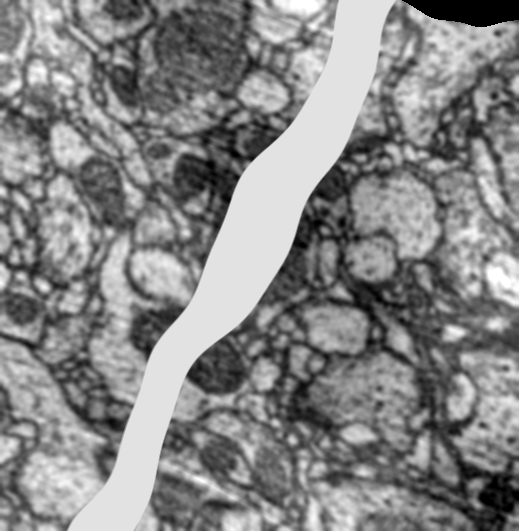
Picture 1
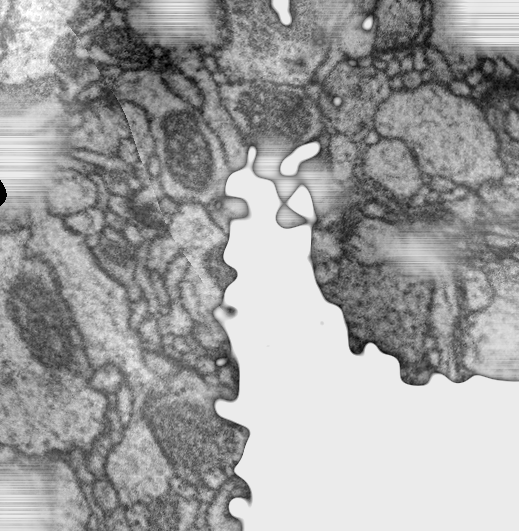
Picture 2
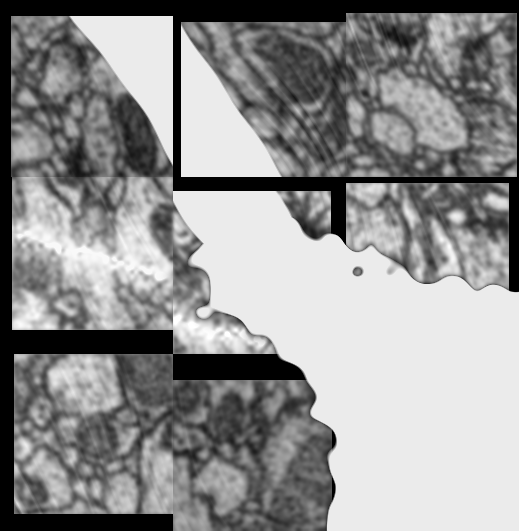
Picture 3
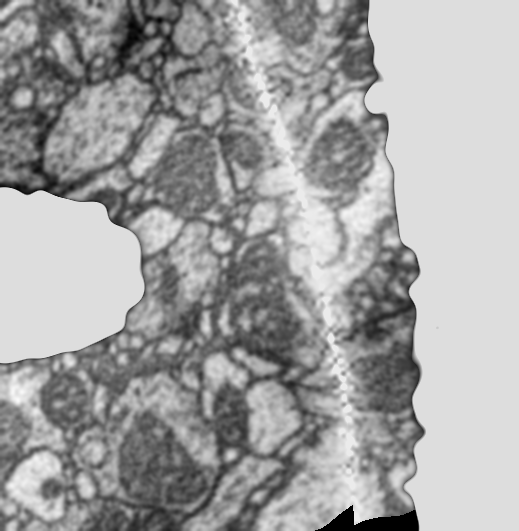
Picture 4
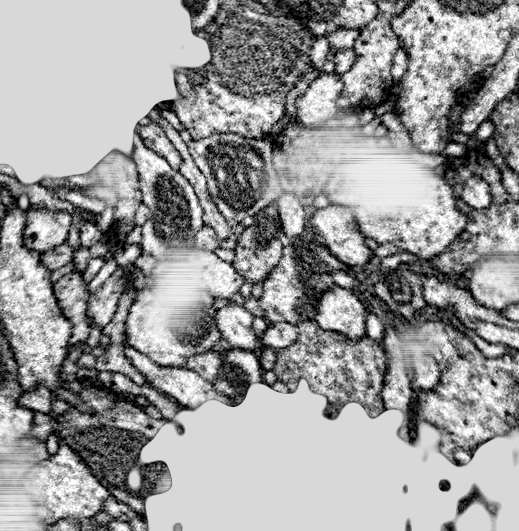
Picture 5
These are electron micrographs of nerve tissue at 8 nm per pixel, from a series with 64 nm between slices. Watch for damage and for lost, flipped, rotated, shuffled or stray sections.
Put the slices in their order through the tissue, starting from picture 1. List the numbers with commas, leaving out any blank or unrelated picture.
1, 3, 2, 5, 4

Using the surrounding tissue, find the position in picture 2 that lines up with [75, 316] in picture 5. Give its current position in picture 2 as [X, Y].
[127, 279]

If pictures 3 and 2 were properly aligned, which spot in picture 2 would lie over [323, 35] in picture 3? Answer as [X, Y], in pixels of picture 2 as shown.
[299, 83]

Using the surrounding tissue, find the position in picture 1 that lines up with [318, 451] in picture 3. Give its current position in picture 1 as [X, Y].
[381, 529]

